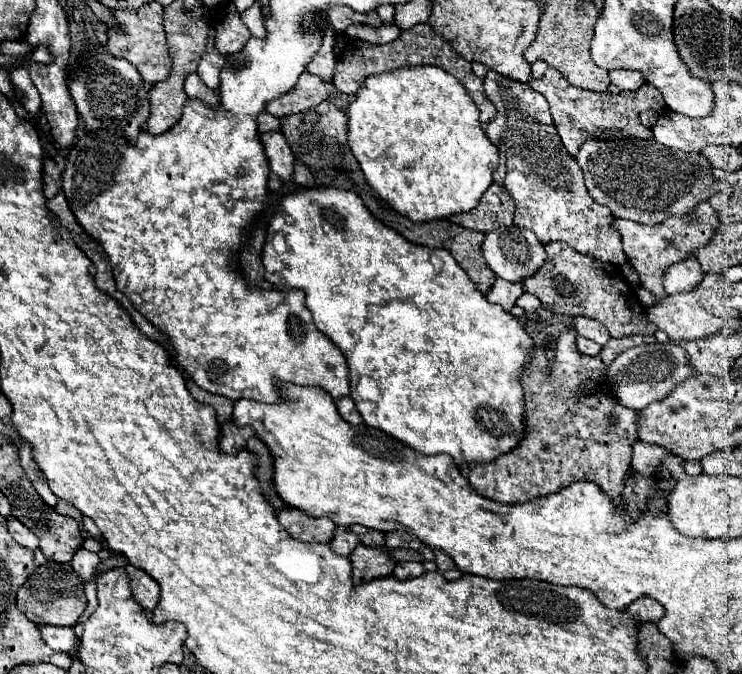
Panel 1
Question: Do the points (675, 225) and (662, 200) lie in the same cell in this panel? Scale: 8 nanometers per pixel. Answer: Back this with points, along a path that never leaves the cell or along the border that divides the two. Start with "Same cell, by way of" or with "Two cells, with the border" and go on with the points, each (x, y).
Two cells, with the border (615, 217), (647, 225), (656, 225), (665, 222), (666, 218), (670, 216), (689, 216), (695, 205), (708, 201)

